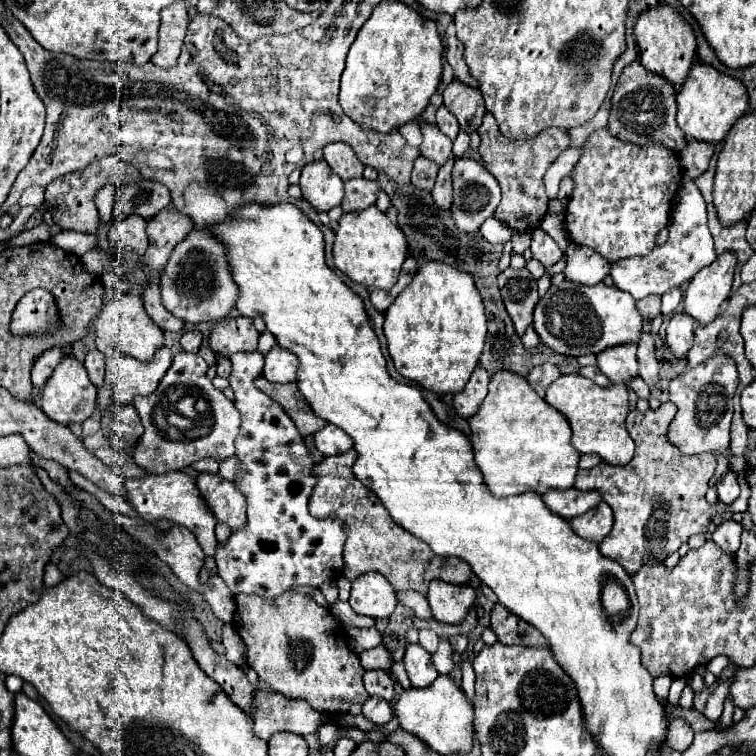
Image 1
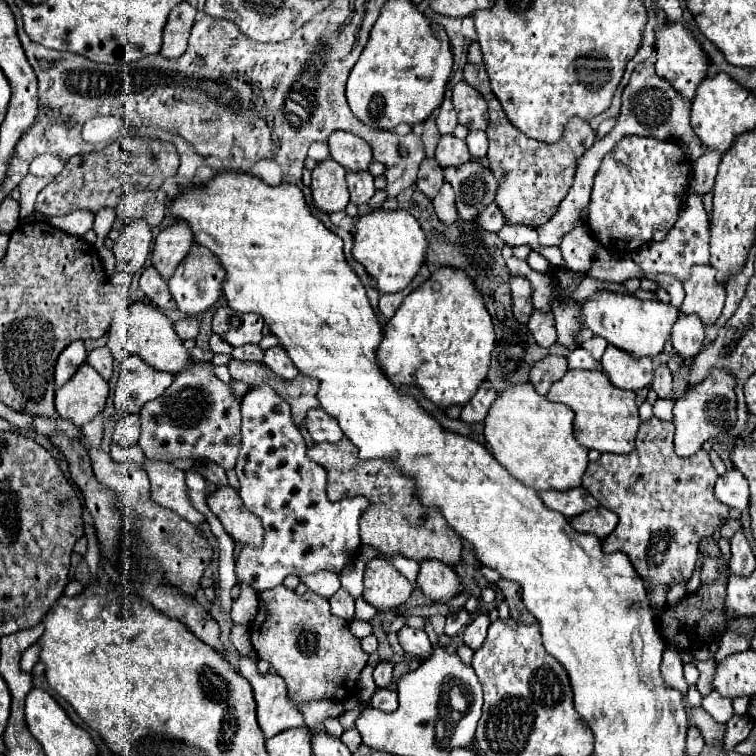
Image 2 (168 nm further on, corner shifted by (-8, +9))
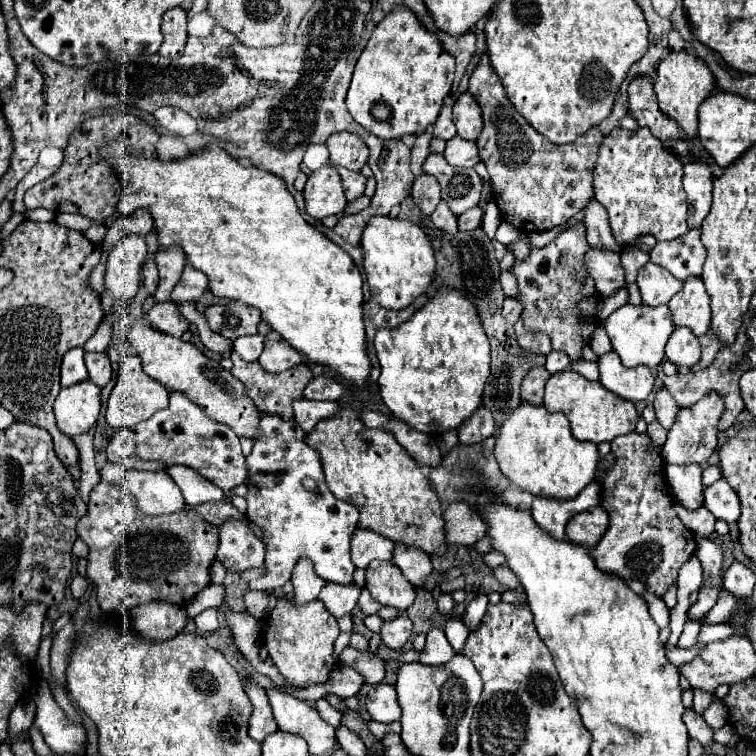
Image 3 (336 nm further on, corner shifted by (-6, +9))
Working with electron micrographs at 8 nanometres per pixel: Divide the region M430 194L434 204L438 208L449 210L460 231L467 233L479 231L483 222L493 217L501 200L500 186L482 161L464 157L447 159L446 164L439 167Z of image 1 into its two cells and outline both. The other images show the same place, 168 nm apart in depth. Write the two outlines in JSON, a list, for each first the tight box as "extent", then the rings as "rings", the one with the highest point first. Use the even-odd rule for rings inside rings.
[{"extent":[450,158,501,233],"rings":[[[454,158],[451,172],[453,197],[450,213],[455,224],[467,233],[477,232],[486,219],[493,217],[501,200],[501,189],[496,178],[486,170],[482,161],[472,158]]]},{"extent":[430,158,454,211],"rings":[[[454,158],[447,159],[446,164],[439,167],[434,187],[432,187],[430,192],[434,204],[438,205],[438,208],[449,211],[451,209],[453,197],[451,172],[454,161]]]}]

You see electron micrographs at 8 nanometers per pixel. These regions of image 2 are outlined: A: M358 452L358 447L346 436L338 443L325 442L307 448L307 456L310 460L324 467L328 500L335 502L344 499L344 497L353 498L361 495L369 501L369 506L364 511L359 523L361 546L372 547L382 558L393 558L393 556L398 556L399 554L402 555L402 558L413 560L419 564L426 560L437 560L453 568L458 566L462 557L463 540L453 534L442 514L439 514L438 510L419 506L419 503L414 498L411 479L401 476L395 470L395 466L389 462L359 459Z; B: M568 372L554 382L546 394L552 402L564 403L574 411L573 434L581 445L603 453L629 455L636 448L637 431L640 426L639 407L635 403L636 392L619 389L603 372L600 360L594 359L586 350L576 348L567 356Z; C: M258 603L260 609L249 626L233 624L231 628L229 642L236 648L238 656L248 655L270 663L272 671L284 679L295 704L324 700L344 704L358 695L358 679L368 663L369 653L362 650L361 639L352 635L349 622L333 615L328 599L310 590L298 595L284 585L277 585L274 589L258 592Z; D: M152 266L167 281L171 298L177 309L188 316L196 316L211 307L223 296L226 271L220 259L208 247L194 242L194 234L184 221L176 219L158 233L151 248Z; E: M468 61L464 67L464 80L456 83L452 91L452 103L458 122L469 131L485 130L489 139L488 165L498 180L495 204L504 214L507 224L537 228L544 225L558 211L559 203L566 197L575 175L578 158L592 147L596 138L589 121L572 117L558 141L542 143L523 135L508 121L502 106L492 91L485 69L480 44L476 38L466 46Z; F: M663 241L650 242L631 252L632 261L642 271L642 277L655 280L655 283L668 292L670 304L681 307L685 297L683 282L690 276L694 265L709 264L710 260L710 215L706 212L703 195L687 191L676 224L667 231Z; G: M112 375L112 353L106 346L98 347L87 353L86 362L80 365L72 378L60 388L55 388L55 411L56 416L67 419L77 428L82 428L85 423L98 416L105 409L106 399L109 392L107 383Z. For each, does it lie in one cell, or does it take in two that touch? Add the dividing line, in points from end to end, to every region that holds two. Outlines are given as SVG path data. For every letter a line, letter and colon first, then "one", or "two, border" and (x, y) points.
A: one
B: two, border (569, 370), (587, 369), (602, 371)
C: two, border (249, 626), (249, 641), (257, 657)
D: two, border (194, 242), (180, 262), (167, 281)
E: two, border (464, 80), (481, 95), (486, 103), (488, 122), (485, 129)
F: two, border (655, 279), (660, 273), (667, 273), (682, 282)
G: two, border (85, 362), (96, 371), (106, 382)

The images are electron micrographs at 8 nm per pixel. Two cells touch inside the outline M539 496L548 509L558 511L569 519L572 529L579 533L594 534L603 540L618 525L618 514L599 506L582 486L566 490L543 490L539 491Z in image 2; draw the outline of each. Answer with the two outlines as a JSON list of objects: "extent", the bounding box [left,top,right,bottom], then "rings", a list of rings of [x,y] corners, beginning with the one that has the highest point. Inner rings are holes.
[{"extent":[539,486,599,519],"rings":[[[582,486],[573,487],[566,490],[550,489],[539,491],[540,499],[548,509],[558,511],[566,519],[580,515],[584,511],[594,509],[599,506],[592,495]]]},{"extent":[569,506,618,540],"rings":[[[596,506],[594,509],[584,511],[580,515],[575,515],[569,519],[572,529],[579,533],[590,533],[598,536],[600,540],[610,535],[616,525],[618,525],[618,514],[606,509],[606,507]]]}]

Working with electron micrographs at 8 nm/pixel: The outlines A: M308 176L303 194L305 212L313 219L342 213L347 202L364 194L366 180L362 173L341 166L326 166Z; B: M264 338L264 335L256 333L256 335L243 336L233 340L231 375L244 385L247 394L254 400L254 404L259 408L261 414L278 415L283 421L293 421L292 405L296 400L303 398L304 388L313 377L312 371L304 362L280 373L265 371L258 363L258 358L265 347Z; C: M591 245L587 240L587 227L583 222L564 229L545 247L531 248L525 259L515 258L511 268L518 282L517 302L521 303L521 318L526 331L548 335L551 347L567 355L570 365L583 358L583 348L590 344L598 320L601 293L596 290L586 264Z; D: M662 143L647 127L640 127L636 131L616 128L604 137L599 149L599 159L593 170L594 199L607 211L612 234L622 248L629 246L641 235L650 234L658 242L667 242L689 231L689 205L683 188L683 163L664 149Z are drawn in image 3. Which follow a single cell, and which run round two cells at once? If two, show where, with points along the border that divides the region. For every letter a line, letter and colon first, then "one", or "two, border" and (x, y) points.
A: two, border (335, 166), (334, 168), (339, 175), (347, 201)
B: two, border (233, 350), (246, 361), (257, 361)
C: one
D: one

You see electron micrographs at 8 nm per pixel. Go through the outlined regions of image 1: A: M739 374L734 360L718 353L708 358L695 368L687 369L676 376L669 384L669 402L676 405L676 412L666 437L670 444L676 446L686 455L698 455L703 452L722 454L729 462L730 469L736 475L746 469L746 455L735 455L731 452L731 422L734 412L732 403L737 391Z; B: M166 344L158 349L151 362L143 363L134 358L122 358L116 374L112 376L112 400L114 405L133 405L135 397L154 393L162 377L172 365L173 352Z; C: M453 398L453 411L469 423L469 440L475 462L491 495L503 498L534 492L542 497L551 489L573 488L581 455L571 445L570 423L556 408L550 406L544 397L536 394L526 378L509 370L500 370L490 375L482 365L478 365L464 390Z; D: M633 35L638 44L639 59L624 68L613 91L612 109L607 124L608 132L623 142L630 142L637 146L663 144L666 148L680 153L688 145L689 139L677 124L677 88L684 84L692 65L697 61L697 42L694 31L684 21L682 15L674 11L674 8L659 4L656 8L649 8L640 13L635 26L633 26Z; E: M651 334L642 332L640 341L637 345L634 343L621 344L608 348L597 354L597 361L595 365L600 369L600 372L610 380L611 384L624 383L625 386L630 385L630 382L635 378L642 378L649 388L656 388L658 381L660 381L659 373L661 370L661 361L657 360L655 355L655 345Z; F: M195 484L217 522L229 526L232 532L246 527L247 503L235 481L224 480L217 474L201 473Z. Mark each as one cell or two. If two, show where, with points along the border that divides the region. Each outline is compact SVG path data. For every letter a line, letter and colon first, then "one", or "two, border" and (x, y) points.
A: one
B: one
C: two, border (491, 375), (488, 382), (488, 391), (481, 405), (477, 412), (467, 419)
D: two, border (637, 60), (650, 71), (665, 77), (676, 88)
E: two, border (637, 345), (636, 357), (639, 376)
F: one

